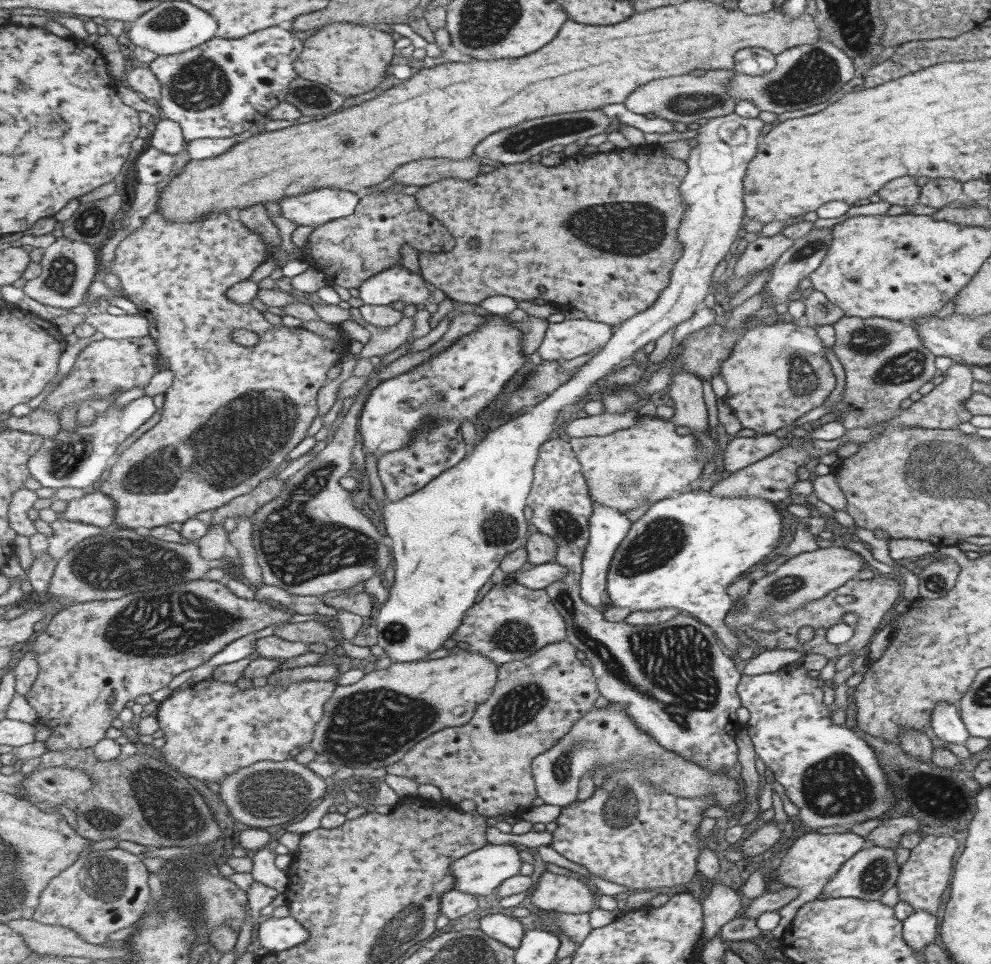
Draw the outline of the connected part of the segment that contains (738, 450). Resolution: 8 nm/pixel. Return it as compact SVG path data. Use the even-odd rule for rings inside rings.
M773 434L753 436L753 438L733 438L721 452L723 468L730 473L741 470L748 464L777 452L781 447L779 439Z

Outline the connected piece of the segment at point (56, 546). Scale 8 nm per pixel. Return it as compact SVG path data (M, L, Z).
M61 518L49 525L52 527L53 532L47 538L49 541L48 550L51 556L57 558L65 557L67 550L71 550L86 538L101 535L109 531L100 526Z

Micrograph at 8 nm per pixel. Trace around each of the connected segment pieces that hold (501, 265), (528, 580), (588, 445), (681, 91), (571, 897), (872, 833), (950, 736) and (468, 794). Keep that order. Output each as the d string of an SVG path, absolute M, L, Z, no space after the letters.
M645 144L643 147L615 149L609 153L596 152L591 155L578 153L565 158L562 164L551 167L529 162L501 164L493 172L477 175L469 180L443 179L433 185L420 187L414 194L419 206L440 220L456 238L455 248L449 254L420 252L422 275L431 287L442 290L454 301L479 305L486 298L497 295L512 298L516 302L541 298L541 300L561 308L581 310L587 319L602 322L614 328L634 314L649 308L669 282L670 270L682 251L682 246L676 241L677 227L684 211L678 186L684 177L686 167L684 161L665 154L660 145Z
M550 561L533 565L533 567L528 570L514 571L508 578L525 588L539 590L544 589L556 580L562 579L567 571L568 568L564 568L564 566L559 566Z
M641 416L633 426L615 430L607 436L589 436L571 438L568 444L580 466L581 474L586 482L588 497L591 501L609 507L621 515L632 509L637 509L645 503L653 505L655 502L690 491L690 484L701 475L704 462L696 457L697 440L689 434L679 436L675 434L675 427L671 422L658 417Z
M707 69L703 76L684 75L669 76L652 80L638 86L625 99L623 104L633 113L645 115L648 112L665 120L697 122L701 118L712 119L733 113L736 102L726 93L726 84L734 73L731 69Z
M545 871L540 874L526 904L533 911L583 914L597 908L593 899L593 894L581 881Z
M901 815L898 818L881 819L877 825L865 834L864 840L881 848L895 848L903 832L915 832L920 828L920 822L913 815Z
M936 702L930 714L930 728L939 740L949 744L965 744L970 737L955 704Z
M563 639L521 660L498 665L494 693L489 700L478 706L469 723L437 731L416 744L399 762L384 770L387 774L412 778L419 784L436 786L441 790L443 799L451 804L472 800L475 804L474 812L481 815L489 817L510 814L519 817L532 806L537 796L532 771L534 756L549 750L575 720L601 700L591 667L581 665L581 661L575 657L576 652L575 647Z

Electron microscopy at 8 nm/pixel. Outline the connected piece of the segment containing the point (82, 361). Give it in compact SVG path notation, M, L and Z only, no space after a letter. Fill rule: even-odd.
M149 334L139 338L107 338L85 345L76 357L71 372L51 392L41 406L49 413L61 414L67 405L80 405L85 400L103 397L109 399L115 392L125 393L137 387L146 387L160 371L155 358L161 354L156 340Z

